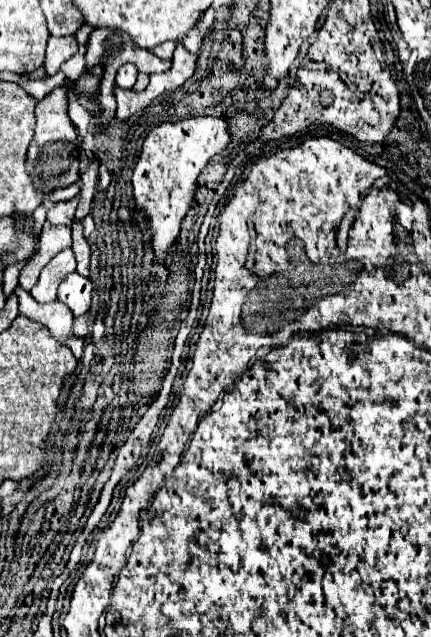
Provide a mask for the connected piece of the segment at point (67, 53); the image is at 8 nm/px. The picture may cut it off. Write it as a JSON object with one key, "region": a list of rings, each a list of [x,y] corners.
{"region":[[[65,36],[65,38],[49,38],[47,44],[47,56],[45,56],[45,72],[47,76],[53,76],[55,72],[59,72],[61,64],[65,60],[69,60],[73,54],[77,52],[77,38],[75,36]]]}

